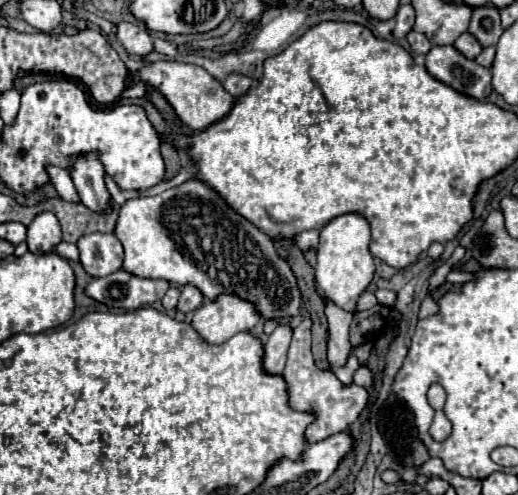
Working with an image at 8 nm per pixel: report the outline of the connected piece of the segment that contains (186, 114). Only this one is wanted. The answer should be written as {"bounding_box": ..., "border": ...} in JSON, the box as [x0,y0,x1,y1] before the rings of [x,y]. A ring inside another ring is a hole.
{"bounding_box":[138,60,234,130],"border":[[[168,60],[168,62],[148,62],[138,72],[140,72],[142,82],[148,82],[150,86],[154,86],[156,90],[164,94],[164,98],[174,108],[176,116],[192,130],[204,130],[212,122],[224,118],[228,110],[232,108],[234,96],[230,96],[222,88],[222,84],[216,78],[212,78],[206,70],[202,70],[200,66]]]}

